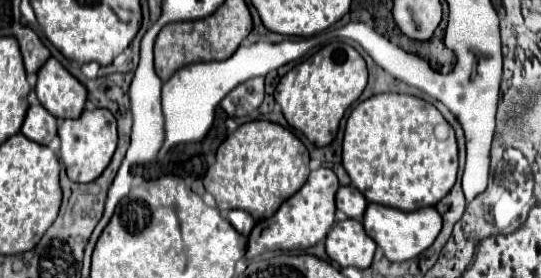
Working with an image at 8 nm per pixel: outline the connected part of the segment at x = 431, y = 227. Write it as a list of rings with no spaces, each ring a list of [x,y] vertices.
[[[369,203],[363,225],[365,225],[367,235],[385,251],[385,257],[389,261],[407,261],[407,259],[417,257],[419,253],[423,253],[427,247],[433,245],[433,241],[437,239],[443,227],[443,219],[435,207],[425,207],[425,209],[407,213],[407,211],[385,207],[379,203]]]

